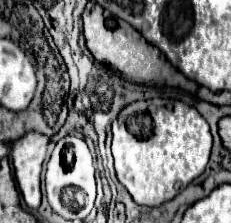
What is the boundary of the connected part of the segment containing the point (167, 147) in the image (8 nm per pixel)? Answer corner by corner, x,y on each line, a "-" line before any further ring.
148,99
136,101
130,107
148,113
154,121
154,137
116,137
116,121
112,127
112,155
116,165
118,181
126,187
134,203
146,207
160,207
162,203
174,199
180,189
184,189
192,179
196,179
210,157
212,135
206,119
190,105
176,99

